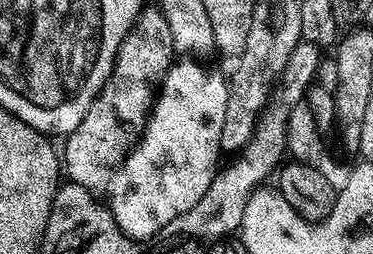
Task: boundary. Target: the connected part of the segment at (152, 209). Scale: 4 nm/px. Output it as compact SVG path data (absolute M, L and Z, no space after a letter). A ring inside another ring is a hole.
M177 60L165 71L139 141L108 187L107 205L128 238L154 238L171 220L199 204L218 169L229 84L224 73L208 74L195 62Z

